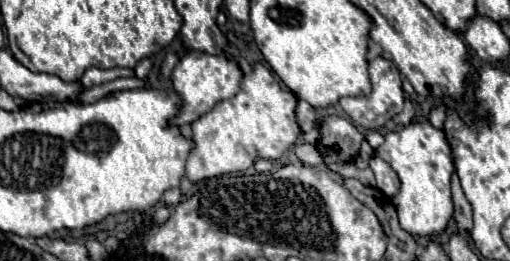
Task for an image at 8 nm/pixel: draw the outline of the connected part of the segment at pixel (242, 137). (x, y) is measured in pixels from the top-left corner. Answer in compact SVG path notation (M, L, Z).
M256 63L250 73L242 75L240 91L234 97L220 101L212 111L208 111L206 115L202 115L200 119L196 119L192 123L194 147L192 147L188 163L186 163L186 177L196 183L196 181L218 177L224 173L246 171L258 159L278 161L290 147L296 145L296 141L300 137L300 127L296 121L296 105L298 105L296 95L290 89L288 89L288 93L284 93L278 79L262 63Z

